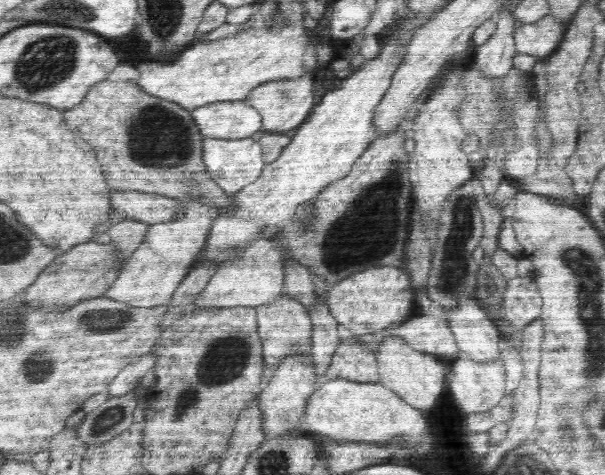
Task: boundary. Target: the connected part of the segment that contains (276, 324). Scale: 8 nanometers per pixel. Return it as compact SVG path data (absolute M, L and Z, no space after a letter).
M283 294L277 300L255 307L257 313L258 333L262 340L262 359L272 371L283 362L285 356L295 354L312 354L311 330L313 325L308 310L293 297Z

